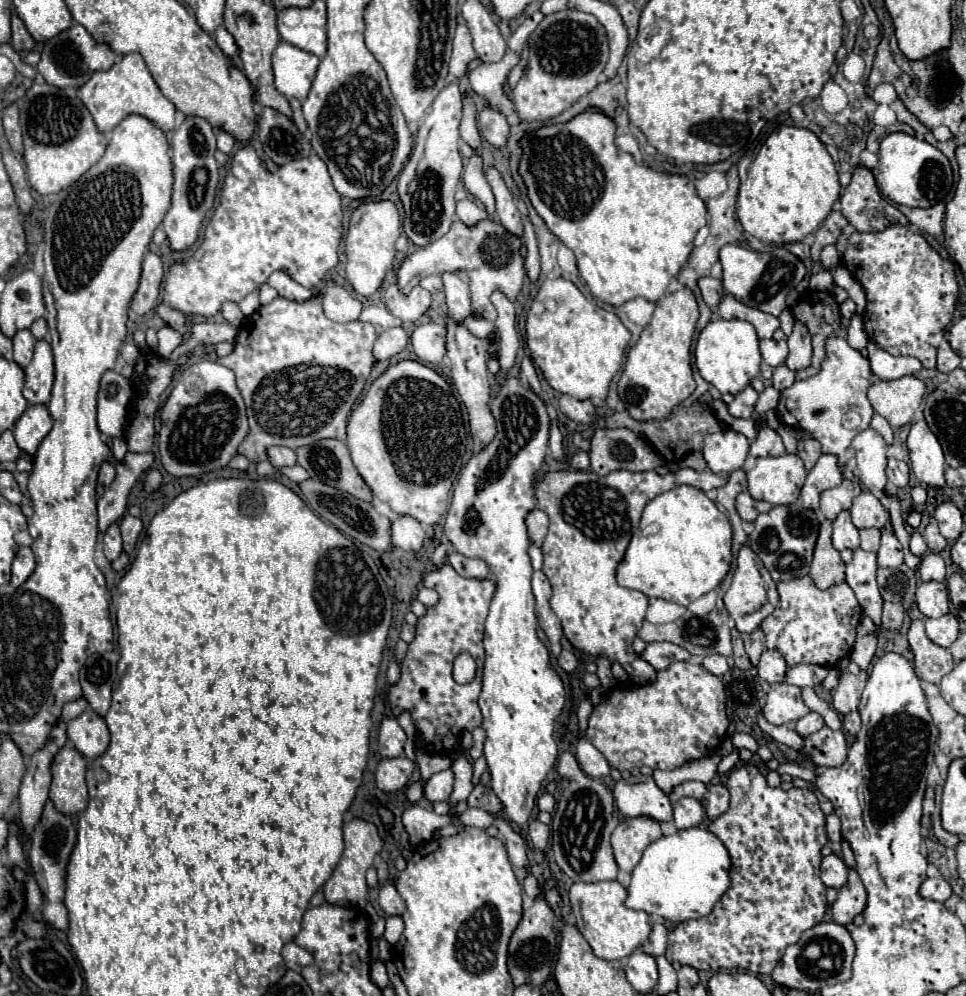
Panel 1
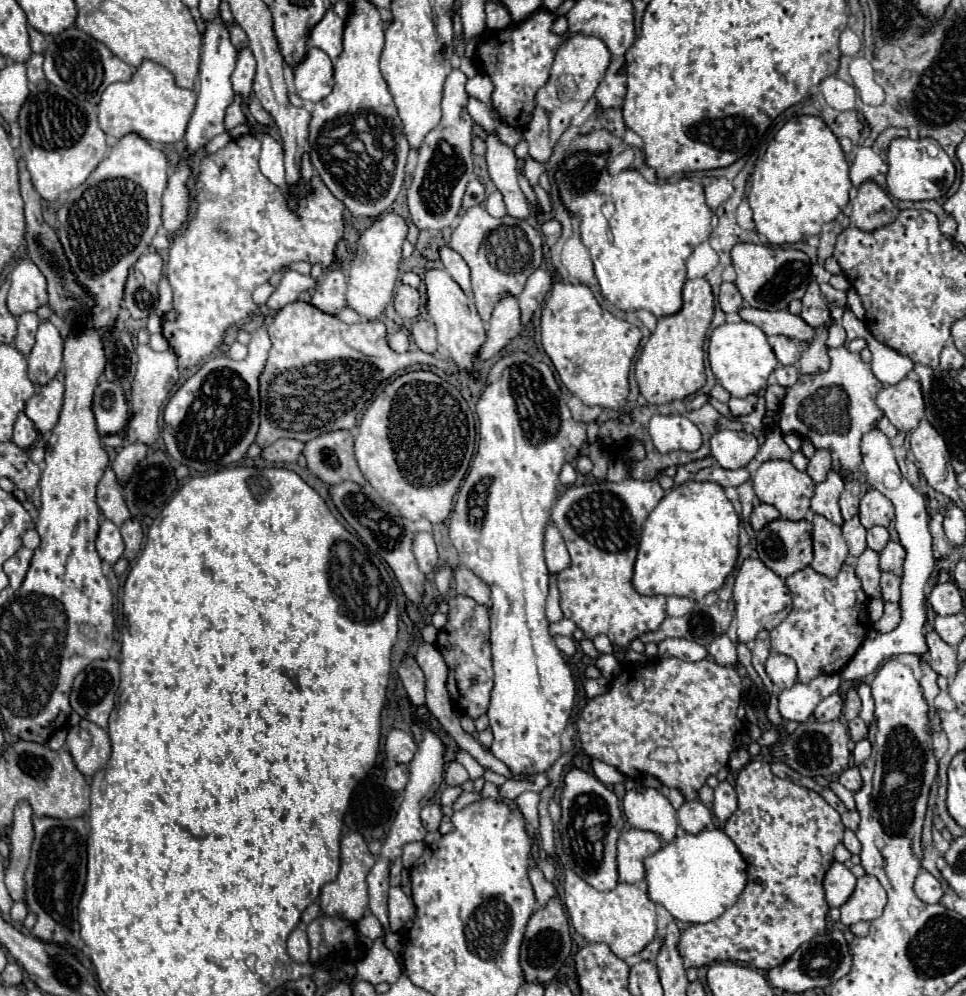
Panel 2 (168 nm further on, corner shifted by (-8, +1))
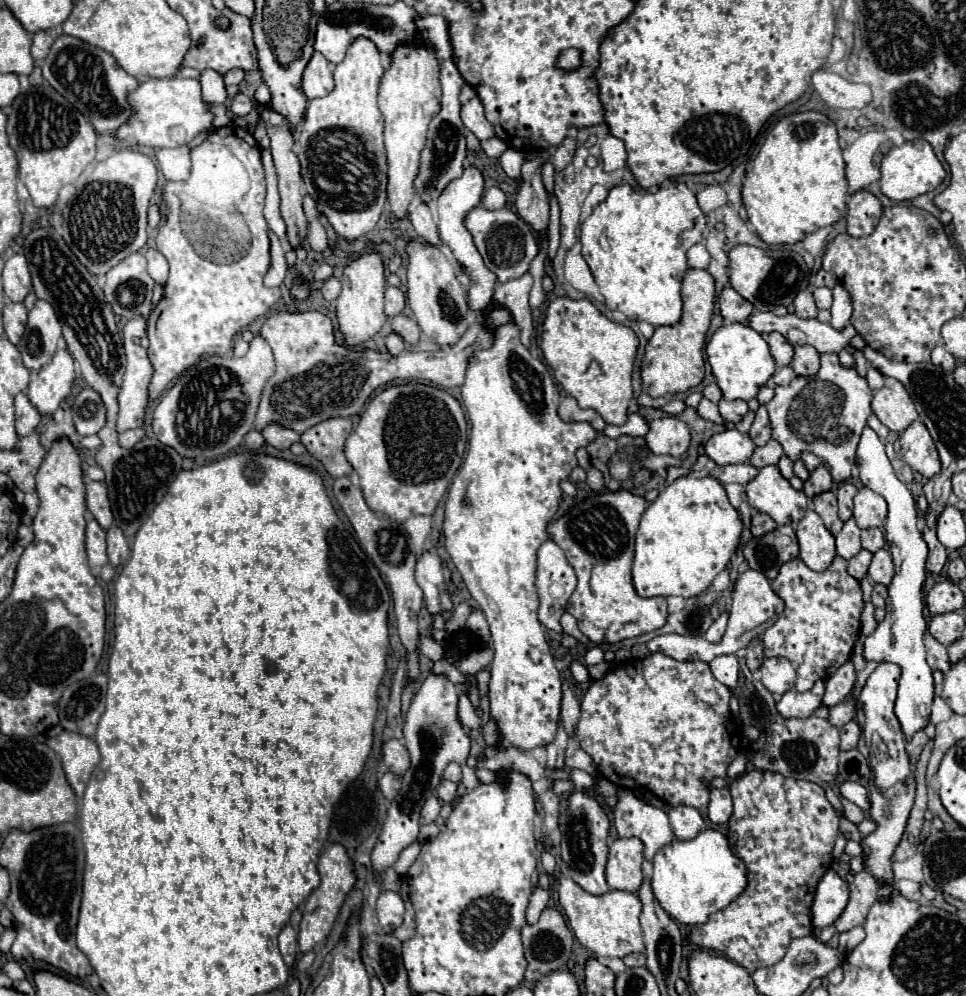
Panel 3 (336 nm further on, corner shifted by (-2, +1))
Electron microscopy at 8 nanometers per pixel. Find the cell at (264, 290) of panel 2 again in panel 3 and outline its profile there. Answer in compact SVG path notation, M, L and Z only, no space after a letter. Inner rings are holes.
M271 232L271 268L265 276L265 286L273 288L273 286L281 286L285 276L287 276L287 266L285 266L285 246L283 242Z

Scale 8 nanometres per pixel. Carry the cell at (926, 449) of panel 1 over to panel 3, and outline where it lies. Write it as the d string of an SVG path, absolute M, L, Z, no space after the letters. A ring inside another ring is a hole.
M915 420L899 438L901 442L901 454L903 460L917 470L925 480L933 478L941 472L941 460L935 448L935 442L931 440L929 430L923 422Z

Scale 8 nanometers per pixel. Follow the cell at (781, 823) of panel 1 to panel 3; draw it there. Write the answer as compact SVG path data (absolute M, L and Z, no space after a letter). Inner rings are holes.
M769 770L745 772L729 784L729 790L733 796L733 814L727 838L733 854L745 862L749 882L729 906L715 912L705 924L693 926L689 942L705 950L715 950L753 972L761 966L777 964L785 956L791 940L813 934L811 904L815 886L833 864L831 850L839 834L839 818L819 784L785 778Z

